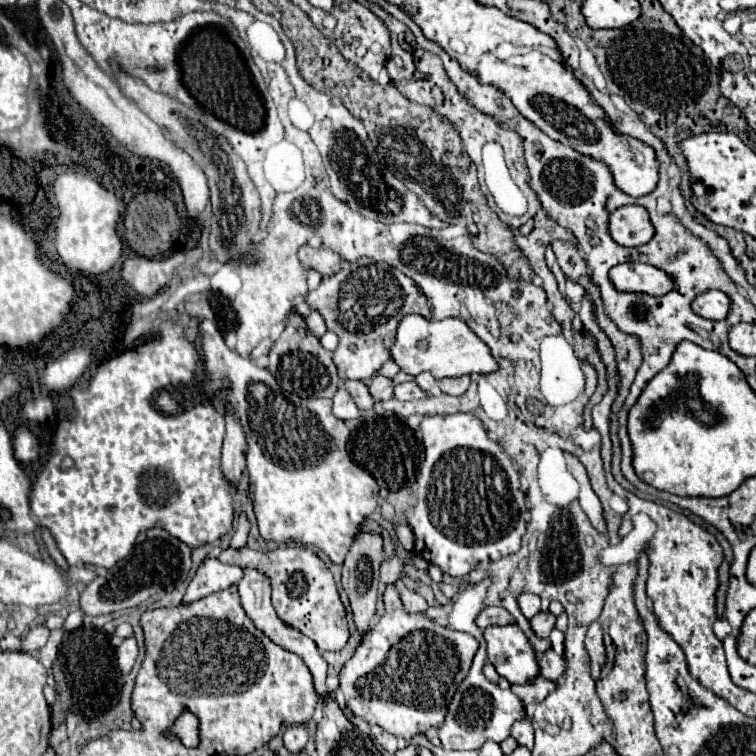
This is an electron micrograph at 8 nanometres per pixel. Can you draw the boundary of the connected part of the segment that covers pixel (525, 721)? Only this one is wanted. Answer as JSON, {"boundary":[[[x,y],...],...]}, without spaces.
{"boundary":[[[527,714],[521,720],[517,720],[517,724],[513,724],[511,736],[519,744],[525,744],[527,748],[533,748],[533,724],[531,724],[531,718]]]}

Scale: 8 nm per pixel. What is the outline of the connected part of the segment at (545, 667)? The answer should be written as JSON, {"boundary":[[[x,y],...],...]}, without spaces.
{"boundary":[[[549,648],[549,650],[541,656],[539,666],[541,666],[541,676],[547,678],[547,680],[551,680],[551,682],[557,682],[557,680],[565,674],[565,668],[567,668],[565,656],[555,654],[553,648]]]}

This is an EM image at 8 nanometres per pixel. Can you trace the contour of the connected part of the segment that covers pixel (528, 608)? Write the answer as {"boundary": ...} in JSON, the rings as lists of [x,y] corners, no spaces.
{"boundary":[[[531,592],[521,594],[521,596],[517,598],[517,602],[519,602],[521,612],[523,612],[525,618],[529,618],[529,620],[541,610],[541,598],[539,598],[539,596],[533,596]]]}

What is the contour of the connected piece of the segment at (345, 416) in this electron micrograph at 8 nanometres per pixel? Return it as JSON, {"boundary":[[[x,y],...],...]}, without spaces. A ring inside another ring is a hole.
{"boundary":[[[343,386],[333,396],[333,414],[337,418],[341,418],[341,420],[349,420],[349,418],[357,418],[359,416],[357,404],[353,404],[353,398],[349,396],[349,392],[345,392]]]}

